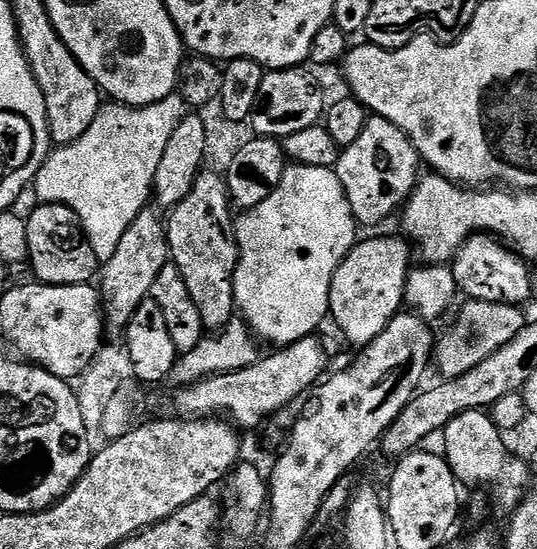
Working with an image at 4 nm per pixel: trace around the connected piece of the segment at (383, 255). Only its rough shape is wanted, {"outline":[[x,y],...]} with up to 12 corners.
{"outline":[[361,239],[333,275],[330,318],[355,348],[403,307],[411,243]]}

